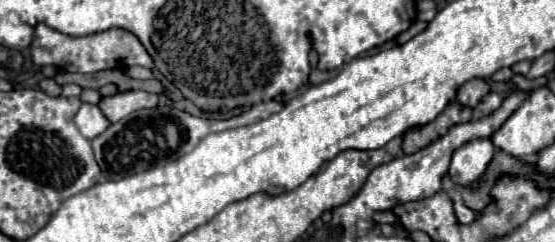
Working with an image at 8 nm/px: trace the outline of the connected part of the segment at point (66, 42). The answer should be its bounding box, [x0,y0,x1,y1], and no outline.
[29,25,153,73]

